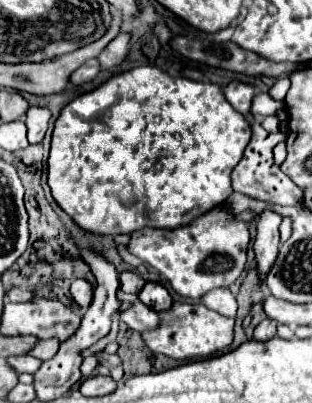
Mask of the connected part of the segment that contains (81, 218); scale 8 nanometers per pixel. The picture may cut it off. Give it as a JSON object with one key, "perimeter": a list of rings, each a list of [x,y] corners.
{"perimeter":[[[143,65],[116,74],[101,89],[83,93],[63,107],[52,133],[47,183],[57,205],[89,233],[119,235],[145,227],[175,229],[227,201],[233,193],[231,171],[241,161],[249,139],[249,123],[225,101],[221,87],[171,77],[155,66]]]}

